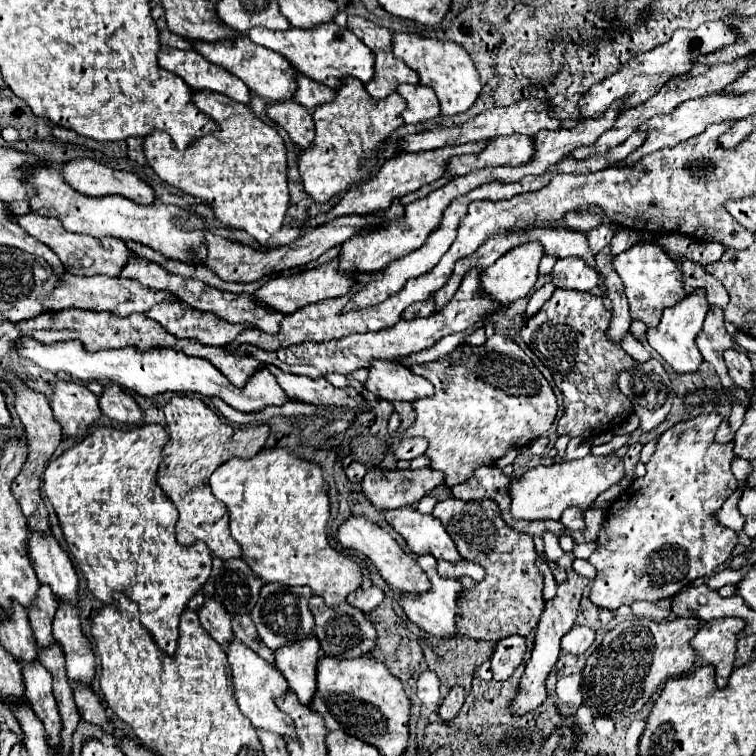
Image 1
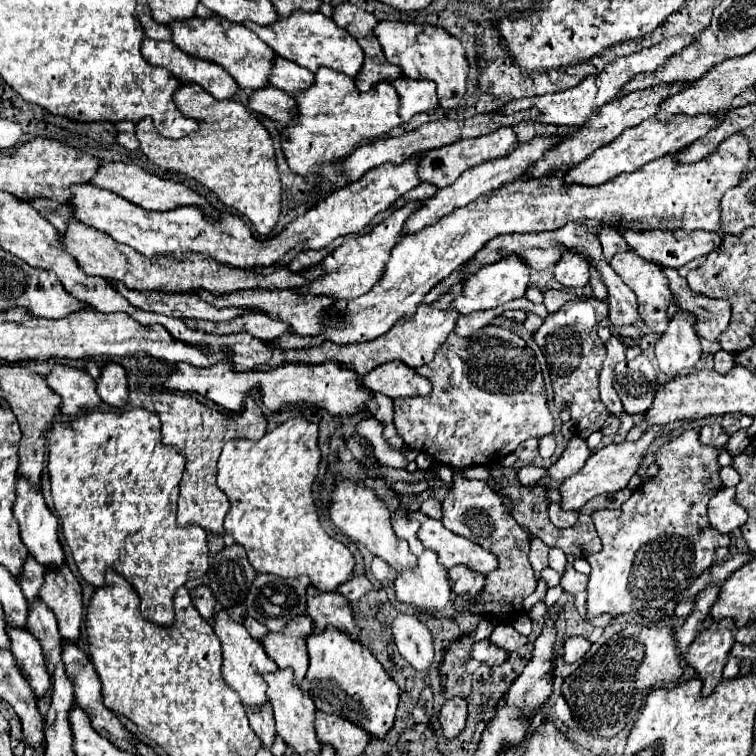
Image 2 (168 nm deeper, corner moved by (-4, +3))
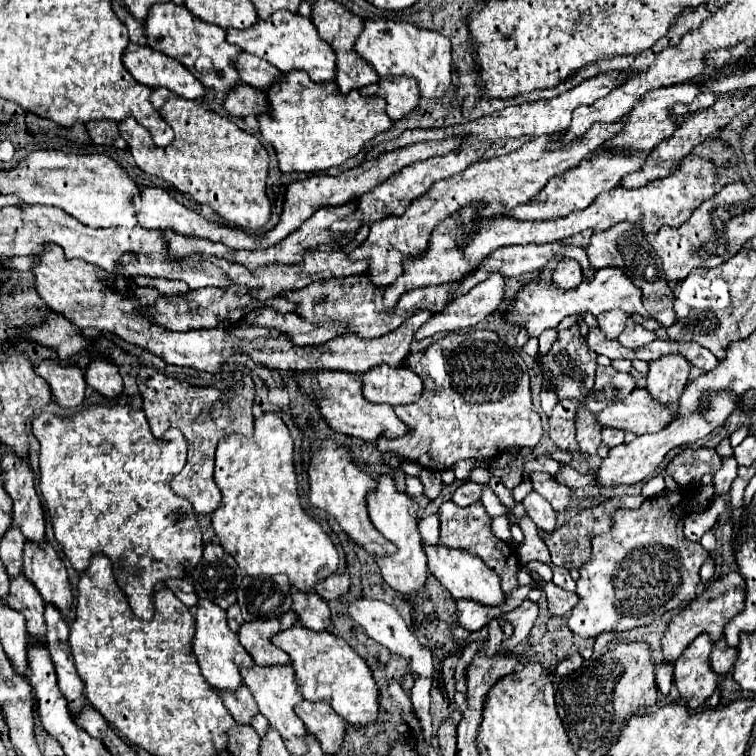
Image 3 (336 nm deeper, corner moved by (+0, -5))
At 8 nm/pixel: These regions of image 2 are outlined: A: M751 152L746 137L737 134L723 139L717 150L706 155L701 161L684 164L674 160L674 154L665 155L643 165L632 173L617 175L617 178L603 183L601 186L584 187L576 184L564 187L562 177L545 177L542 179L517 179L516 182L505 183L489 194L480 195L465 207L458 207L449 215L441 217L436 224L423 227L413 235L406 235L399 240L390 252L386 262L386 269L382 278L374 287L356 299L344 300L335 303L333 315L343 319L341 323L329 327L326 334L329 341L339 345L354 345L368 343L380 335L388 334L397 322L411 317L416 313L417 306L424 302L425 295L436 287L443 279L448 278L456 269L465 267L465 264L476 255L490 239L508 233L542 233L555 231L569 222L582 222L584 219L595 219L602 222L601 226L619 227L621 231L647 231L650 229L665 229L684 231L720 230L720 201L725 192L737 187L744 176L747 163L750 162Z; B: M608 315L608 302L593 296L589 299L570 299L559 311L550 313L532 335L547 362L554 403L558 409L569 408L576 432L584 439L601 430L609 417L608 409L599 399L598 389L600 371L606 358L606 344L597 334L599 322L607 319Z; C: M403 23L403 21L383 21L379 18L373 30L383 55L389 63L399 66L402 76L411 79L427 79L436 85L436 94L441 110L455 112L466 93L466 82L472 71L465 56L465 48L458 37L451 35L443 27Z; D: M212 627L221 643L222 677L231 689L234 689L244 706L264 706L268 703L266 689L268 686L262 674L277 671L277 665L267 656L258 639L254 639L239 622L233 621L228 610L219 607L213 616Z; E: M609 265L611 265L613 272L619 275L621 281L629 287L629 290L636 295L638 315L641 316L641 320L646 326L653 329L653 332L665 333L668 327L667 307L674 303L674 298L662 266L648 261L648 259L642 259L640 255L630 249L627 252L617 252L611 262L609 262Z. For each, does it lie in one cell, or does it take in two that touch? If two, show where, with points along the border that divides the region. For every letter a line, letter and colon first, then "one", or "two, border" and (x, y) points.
A: one
B: one
C: one
D: one
E: one

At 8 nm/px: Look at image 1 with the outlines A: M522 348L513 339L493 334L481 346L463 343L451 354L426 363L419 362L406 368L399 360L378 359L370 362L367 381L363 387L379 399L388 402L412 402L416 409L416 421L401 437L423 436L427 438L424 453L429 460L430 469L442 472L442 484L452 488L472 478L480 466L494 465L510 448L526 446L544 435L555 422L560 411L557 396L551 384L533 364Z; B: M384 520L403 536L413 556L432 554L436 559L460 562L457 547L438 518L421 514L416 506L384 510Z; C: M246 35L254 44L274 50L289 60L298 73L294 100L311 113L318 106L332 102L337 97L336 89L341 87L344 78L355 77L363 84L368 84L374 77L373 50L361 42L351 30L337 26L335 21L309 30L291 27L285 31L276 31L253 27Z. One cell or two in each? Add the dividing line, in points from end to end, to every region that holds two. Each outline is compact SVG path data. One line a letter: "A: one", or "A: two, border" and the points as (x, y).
A: two, border (409, 369), (414, 373), (422, 375), (433, 387), (431, 395), (419, 398), (413, 403)
B: one
C: two, border (298, 73), (300, 72), (306, 77), (310, 77), (335, 89)

